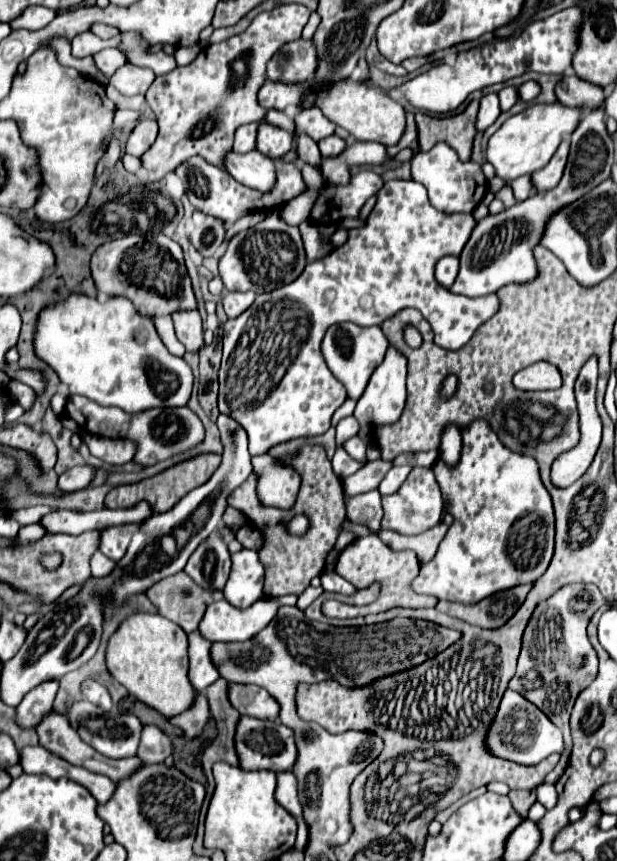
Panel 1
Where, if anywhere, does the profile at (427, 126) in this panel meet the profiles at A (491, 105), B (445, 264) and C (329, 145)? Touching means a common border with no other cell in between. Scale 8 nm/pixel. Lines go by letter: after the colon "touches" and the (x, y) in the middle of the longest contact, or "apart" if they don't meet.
A: touches (476, 117)
B: apart
C: apart

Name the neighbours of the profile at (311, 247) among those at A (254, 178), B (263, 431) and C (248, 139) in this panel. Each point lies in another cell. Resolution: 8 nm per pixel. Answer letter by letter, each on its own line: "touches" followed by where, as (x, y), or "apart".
A: apart
B: touches (320, 257)
C: apart

